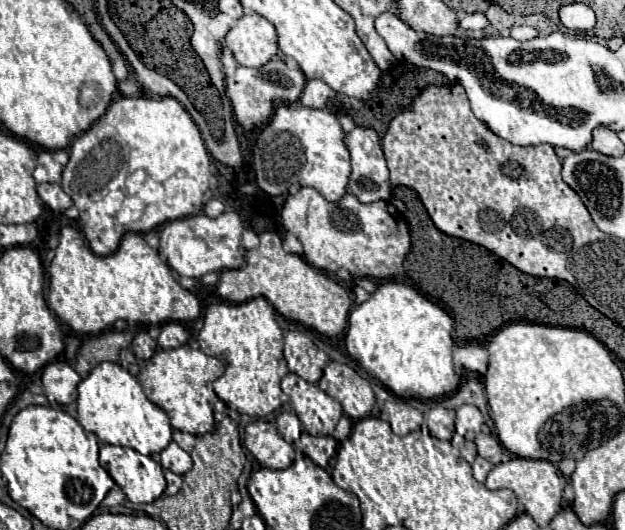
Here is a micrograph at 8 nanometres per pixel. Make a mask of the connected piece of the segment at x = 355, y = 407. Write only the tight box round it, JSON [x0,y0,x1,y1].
[318,361,376,421]

